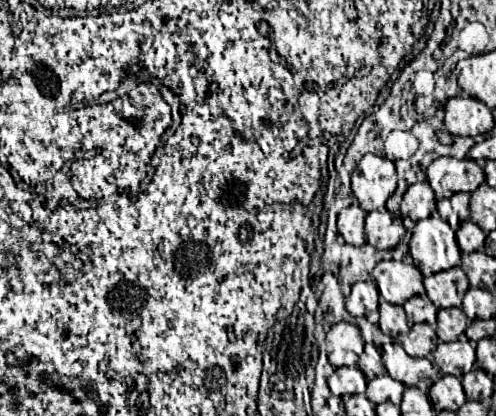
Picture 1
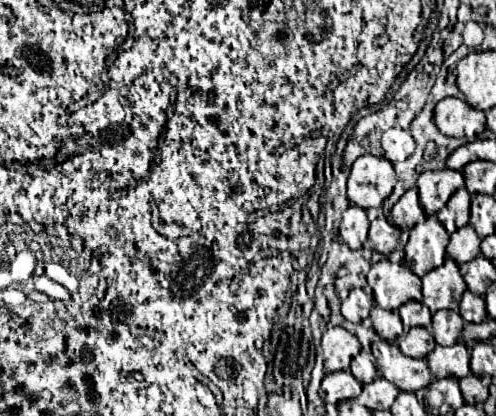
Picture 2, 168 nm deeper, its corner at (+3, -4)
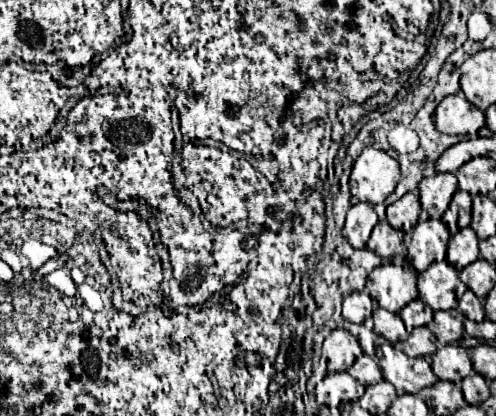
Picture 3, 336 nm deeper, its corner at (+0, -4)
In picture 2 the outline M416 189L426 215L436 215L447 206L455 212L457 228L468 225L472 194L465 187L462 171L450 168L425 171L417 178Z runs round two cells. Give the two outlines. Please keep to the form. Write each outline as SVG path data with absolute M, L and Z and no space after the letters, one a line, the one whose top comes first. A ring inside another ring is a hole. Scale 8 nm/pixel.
M450 168L425 171L418 176L416 183L419 202L429 216L436 215L448 204L453 193L464 187L462 171Z
M466 187L459 188L459 190L453 193L453 196L449 198L448 204L446 204L449 210L455 212L456 220L455 224L457 228L468 225L469 222L469 206L472 194L467 191Z

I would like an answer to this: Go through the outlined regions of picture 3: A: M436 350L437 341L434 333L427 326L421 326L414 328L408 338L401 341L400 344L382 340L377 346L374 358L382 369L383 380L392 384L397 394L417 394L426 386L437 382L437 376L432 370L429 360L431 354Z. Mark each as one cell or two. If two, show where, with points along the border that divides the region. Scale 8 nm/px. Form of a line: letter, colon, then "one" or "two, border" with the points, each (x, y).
A: two, border (400, 344), (401, 349), (407, 355), (426, 356), (428, 358)

